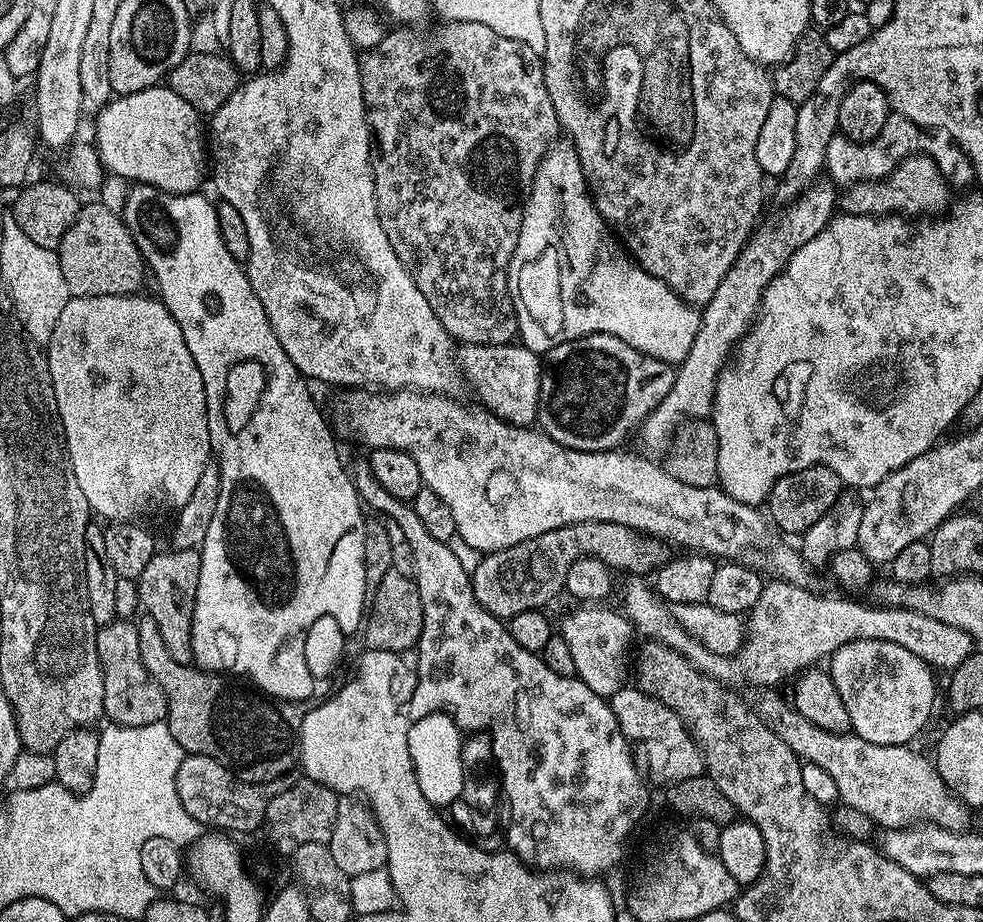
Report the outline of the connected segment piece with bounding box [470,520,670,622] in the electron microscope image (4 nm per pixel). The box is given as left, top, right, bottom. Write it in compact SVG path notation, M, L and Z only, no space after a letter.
M591 520L590 522L578 522L570 526L562 526L558 530L546 530L546 534L538 534L538 538L530 538L526 542L518 542L518 546L510 546L506 550L489 552L481 555L480 564L470 573L472 578L472 593L474 598L492 616L497 616L502 621L510 621L523 612L535 612L543 609L543 604L548 604L559 592L565 591L564 583L566 574L570 574L570 566L578 562L578 558L593 556L598 558L607 568L617 573L628 572L633 577L640 578L648 572L655 573L660 565L670 559L669 545L654 536L627 528L621 524L615 524L609 520Z

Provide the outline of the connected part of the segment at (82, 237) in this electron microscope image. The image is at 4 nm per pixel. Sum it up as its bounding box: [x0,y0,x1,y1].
[58,202,146,296]

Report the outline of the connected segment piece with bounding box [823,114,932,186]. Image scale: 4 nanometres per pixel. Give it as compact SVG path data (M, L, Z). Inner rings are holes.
M889 115L882 130L869 144L856 144L850 138L834 135L826 146L826 158L823 171L833 185L851 186L863 180L882 180L889 176L908 156L923 153L931 146L932 140L927 131L922 130L914 122L904 116ZM828 172L828 173L827 173Z

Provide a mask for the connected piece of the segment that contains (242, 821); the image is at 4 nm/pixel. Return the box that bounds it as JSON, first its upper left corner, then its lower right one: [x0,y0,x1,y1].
[176,755,270,832]

